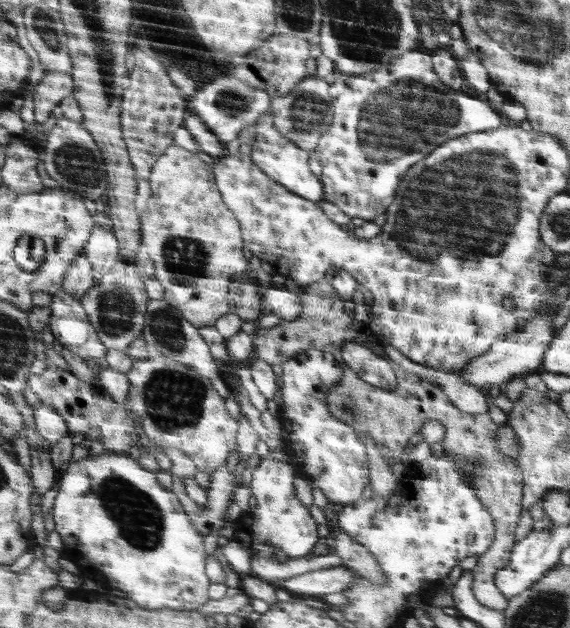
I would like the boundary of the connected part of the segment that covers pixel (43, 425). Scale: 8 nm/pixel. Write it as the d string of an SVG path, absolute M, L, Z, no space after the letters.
M42 402L33 406L33 418L36 431L46 443L52 445L68 436L68 422L53 406Z

